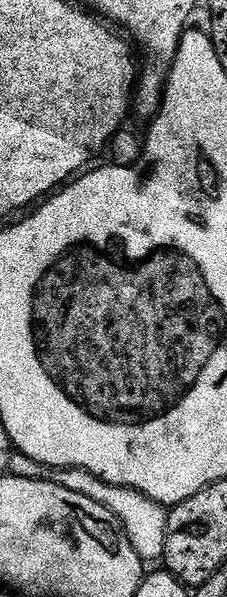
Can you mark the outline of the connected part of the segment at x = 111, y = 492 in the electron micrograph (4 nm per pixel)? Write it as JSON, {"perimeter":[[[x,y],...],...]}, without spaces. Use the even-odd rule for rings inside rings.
{"perimeter":[[[70,469],[55,474],[54,480],[57,485],[66,487],[78,495],[84,495],[86,499],[92,499],[102,507],[106,507],[113,515],[120,520],[120,525],[127,533],[134,551],[138,551],[140,560],[145,563],[151,561],[159,562],[164,556],[164,544],[170,532],[170,517],[165,506],[157,504],[156,501],[143,497],[133,489],[122,489],[116,485],[108,485],[99,481],[92,473],[84,469]]]}

